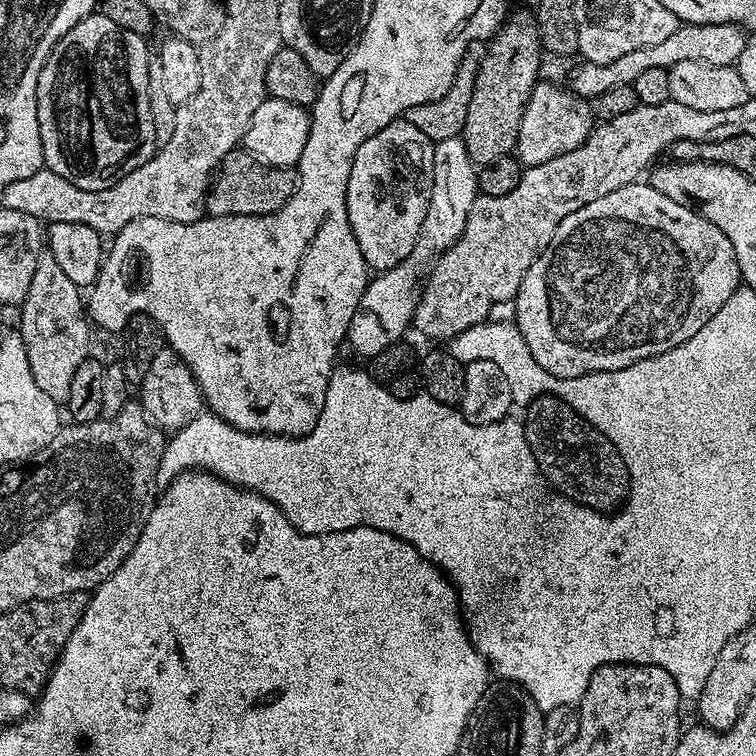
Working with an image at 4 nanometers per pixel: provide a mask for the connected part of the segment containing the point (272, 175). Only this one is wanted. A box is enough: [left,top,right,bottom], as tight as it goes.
[206,146,298,216]

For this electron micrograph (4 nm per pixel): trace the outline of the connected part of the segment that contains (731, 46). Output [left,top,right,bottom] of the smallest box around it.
[570,23,749,98]

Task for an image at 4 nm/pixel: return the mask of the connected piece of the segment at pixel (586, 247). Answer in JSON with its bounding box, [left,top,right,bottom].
[514,182,741,378]

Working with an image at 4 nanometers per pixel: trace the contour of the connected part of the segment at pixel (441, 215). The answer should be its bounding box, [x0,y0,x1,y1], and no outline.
[346,136,478,358]

